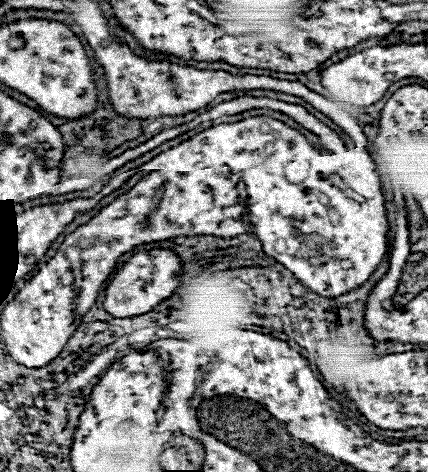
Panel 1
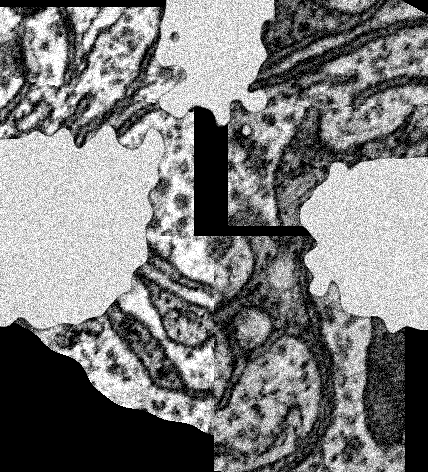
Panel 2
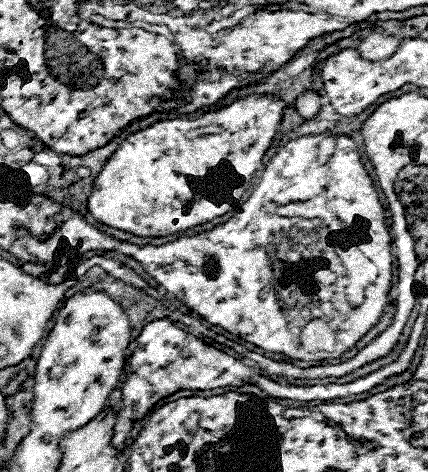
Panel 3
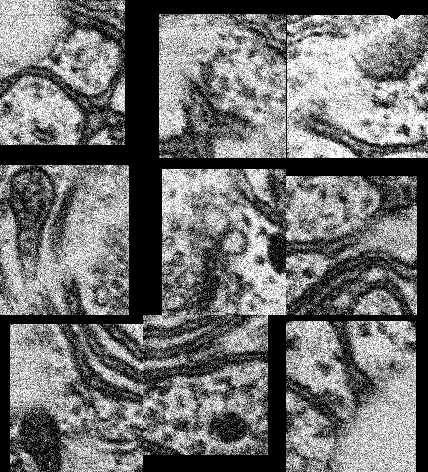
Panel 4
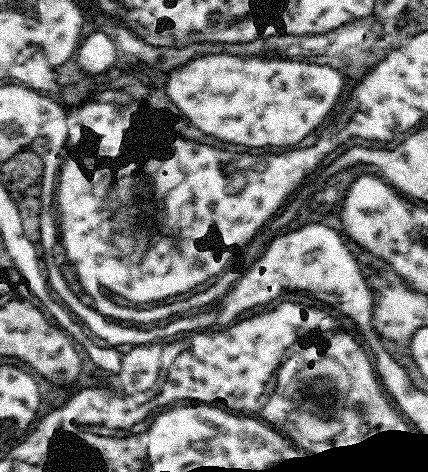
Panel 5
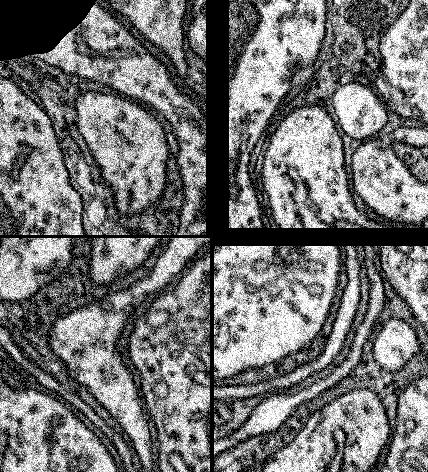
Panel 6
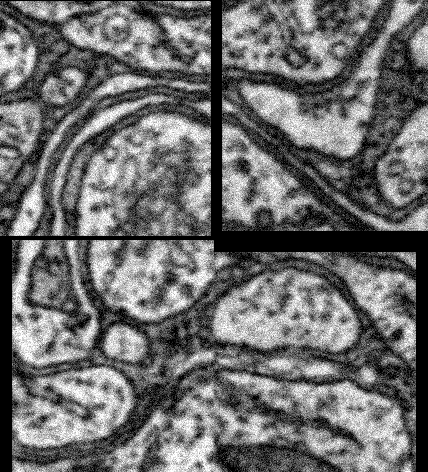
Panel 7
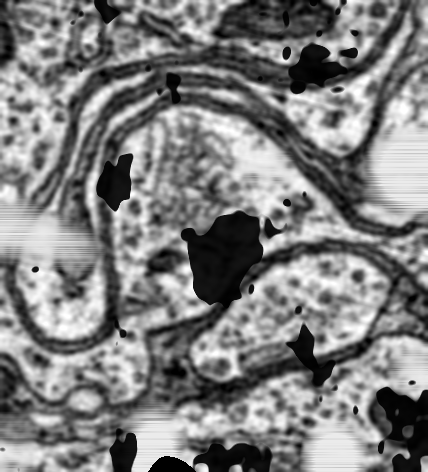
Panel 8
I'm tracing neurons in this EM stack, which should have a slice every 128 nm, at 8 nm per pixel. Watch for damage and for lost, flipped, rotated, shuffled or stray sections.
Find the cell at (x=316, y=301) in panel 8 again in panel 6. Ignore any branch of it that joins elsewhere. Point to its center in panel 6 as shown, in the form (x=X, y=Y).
(x=128, y=146)

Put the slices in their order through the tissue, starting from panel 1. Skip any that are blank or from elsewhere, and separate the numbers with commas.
1, 2, 6, 7, 5, 4, 3, 8

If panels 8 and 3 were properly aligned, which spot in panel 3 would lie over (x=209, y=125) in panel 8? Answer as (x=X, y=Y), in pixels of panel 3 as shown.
(x=295, y=335)

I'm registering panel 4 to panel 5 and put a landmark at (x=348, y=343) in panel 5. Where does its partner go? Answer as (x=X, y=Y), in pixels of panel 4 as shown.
(x=323, y=443)

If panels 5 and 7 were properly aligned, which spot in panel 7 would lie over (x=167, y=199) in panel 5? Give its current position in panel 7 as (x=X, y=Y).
(x=183, y=211)

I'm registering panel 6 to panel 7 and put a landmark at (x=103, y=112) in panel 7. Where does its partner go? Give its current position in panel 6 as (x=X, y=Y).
(x=357, y=324)

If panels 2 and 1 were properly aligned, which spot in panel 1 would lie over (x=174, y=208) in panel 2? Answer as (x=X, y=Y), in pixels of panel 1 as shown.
(x=305, y=194)

